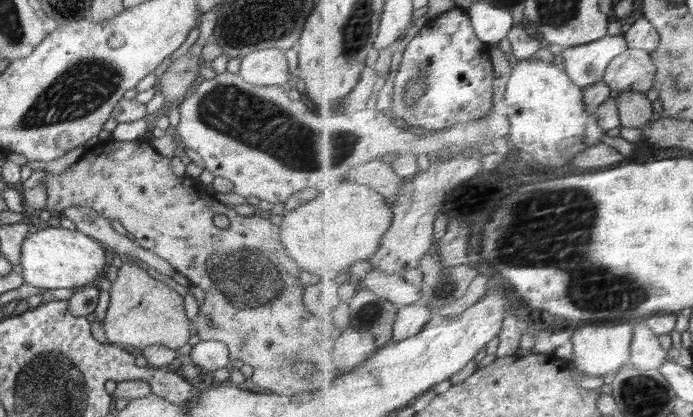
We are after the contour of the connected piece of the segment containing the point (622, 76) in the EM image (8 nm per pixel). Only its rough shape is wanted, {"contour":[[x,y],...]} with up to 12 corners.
{"contour":[[628,48],[604,81],[618,92],[647,93],[658,71],[651,52]]}

